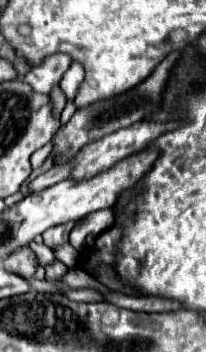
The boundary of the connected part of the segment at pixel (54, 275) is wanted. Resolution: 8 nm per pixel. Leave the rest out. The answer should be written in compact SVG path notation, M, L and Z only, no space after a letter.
M54 260L52 264L44 266L44 270L46 270L46 280L58 280L68 268L60 260Z

